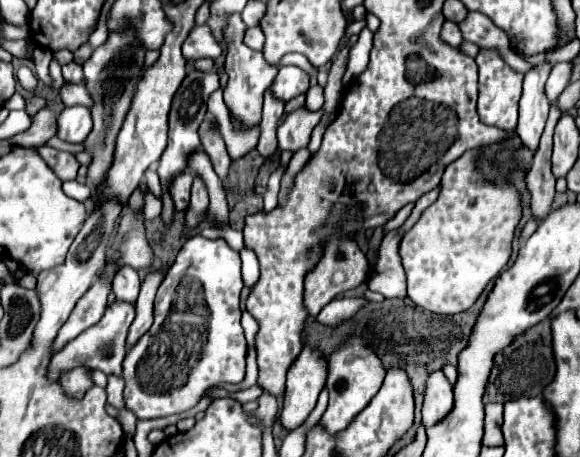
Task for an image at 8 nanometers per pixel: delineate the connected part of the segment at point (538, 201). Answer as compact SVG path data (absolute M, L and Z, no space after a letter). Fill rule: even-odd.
M552 103L550 117L546 121L538 153L532 161L530 173L526 175L526 189L532 197L532 201L530 201L532 217L536 217L538 221L546 219L546 215L552 211L552 203L554 203L554 195L556 195L556 189L554 189L556 177L550 171L550 155L552 155L552 133L554 133L554 127L556 127L560 115L562 113Z

